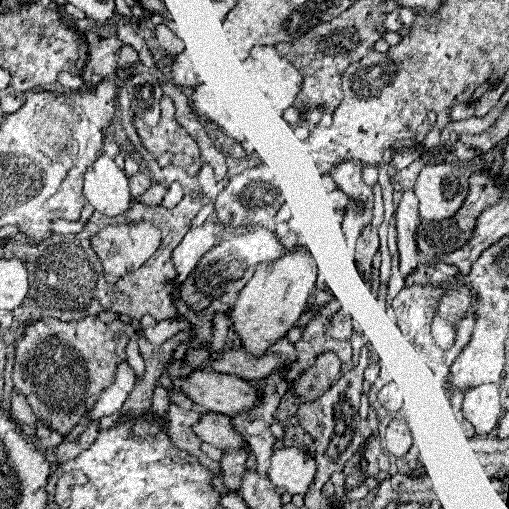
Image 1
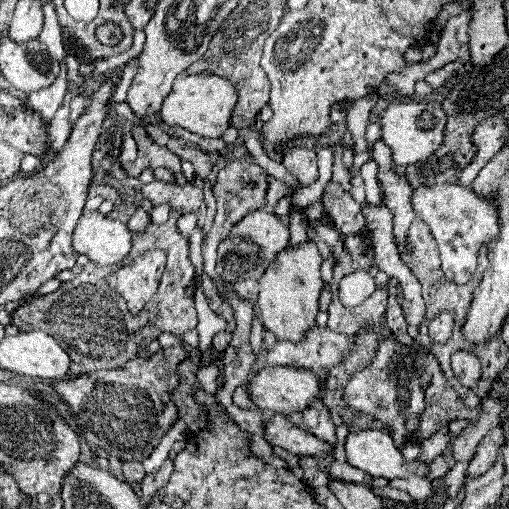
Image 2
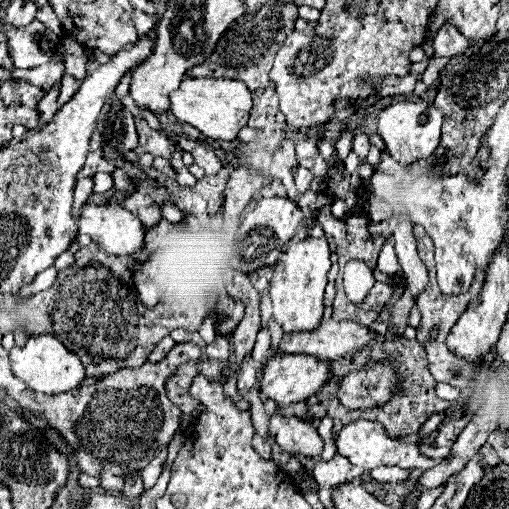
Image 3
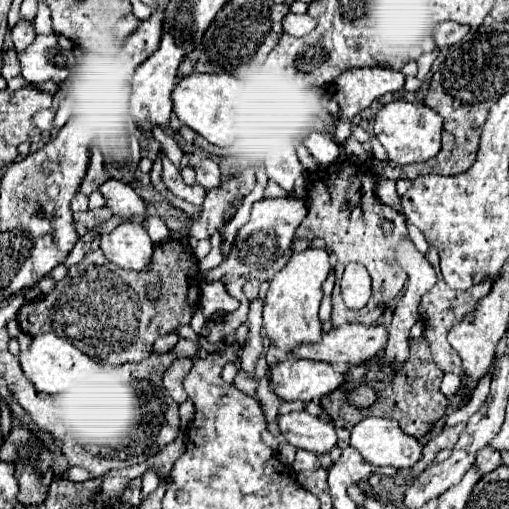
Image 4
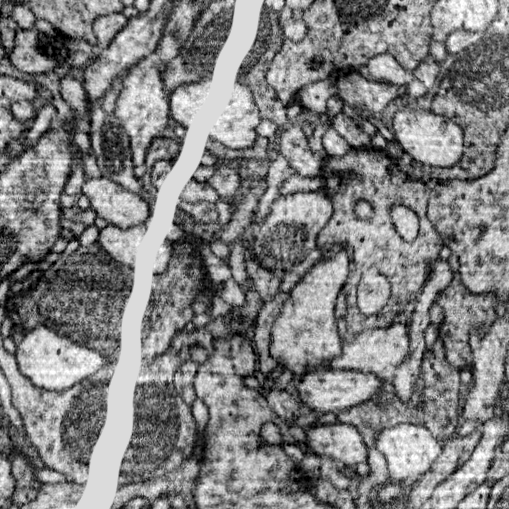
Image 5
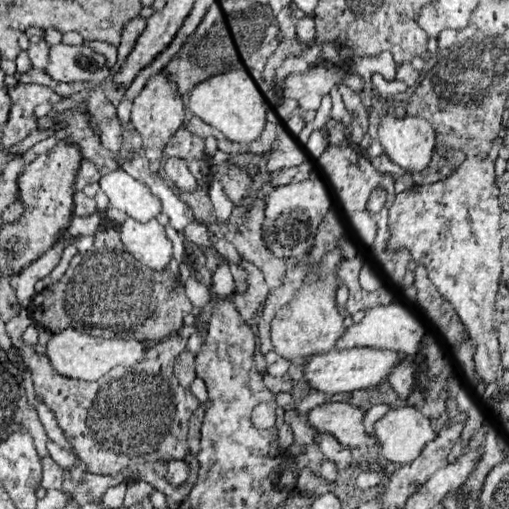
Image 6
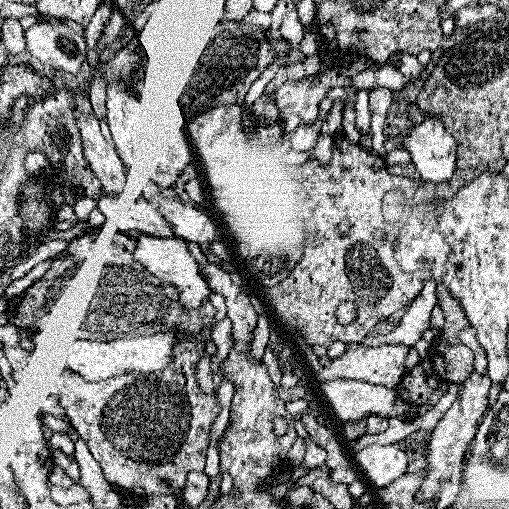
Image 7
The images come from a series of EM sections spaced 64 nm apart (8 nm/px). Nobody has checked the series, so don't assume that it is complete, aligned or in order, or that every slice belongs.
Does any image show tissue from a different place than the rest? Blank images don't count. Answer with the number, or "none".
none

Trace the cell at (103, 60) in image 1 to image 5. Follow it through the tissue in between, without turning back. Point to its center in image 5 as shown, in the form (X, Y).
(23, 111)

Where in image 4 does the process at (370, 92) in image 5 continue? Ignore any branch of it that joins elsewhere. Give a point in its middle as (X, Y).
(356, 90)

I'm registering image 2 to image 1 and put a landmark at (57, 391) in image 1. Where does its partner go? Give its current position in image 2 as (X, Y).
(126, 428)

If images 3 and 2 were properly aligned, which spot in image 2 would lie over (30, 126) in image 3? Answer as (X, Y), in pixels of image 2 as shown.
(38, 159)

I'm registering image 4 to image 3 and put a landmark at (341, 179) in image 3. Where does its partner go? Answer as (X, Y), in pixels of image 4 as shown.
(339, 180)

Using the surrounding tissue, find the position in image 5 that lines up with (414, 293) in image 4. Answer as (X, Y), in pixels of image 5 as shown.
(427, 296)

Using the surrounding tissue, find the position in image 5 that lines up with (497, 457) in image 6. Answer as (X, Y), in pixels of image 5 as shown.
(500, 472)

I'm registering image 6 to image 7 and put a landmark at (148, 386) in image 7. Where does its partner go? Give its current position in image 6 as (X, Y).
(135, 381)

